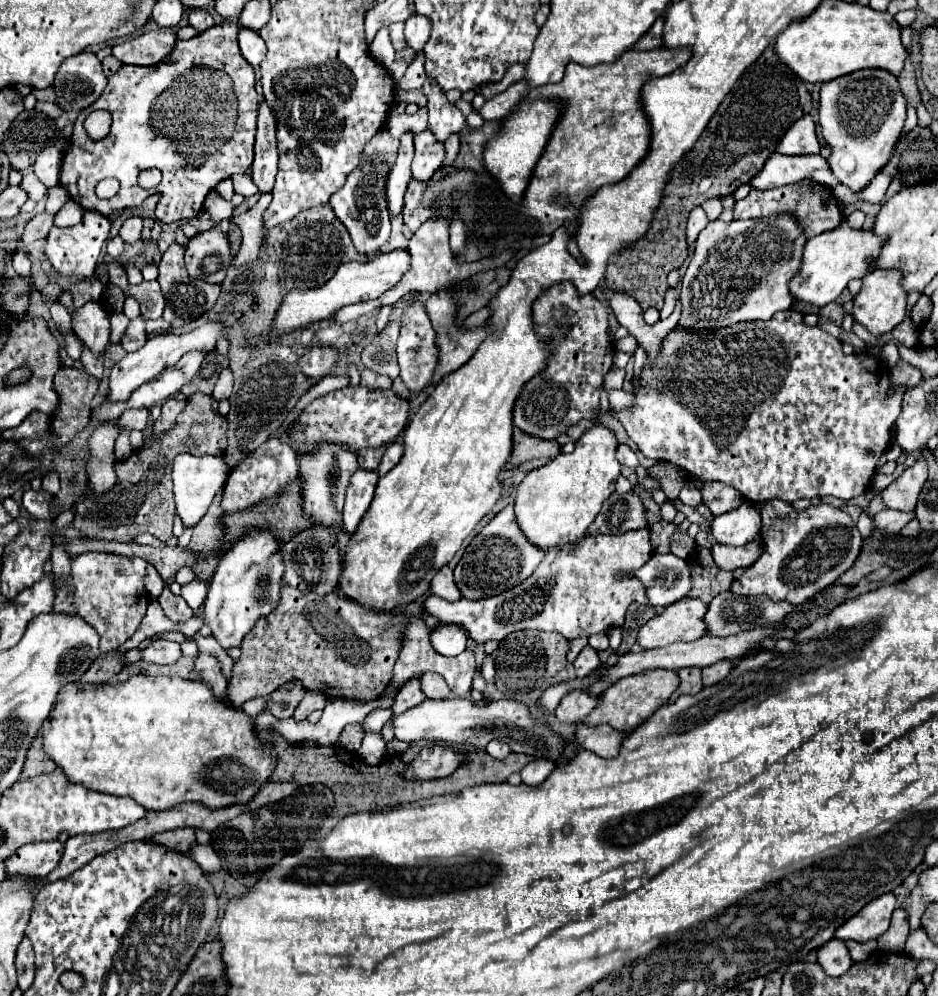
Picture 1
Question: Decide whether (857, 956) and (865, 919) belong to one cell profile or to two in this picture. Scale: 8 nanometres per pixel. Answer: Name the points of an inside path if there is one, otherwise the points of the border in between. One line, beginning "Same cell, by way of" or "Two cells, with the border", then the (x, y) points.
Two cells, with the border (844, 941), (853, 940), (854, 942), (866, 943), (869, 940), (877, 939)

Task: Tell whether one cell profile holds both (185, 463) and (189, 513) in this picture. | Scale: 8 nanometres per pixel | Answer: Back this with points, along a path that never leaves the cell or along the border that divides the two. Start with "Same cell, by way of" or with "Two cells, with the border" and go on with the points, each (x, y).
Same cell, by way of (182, 488)

